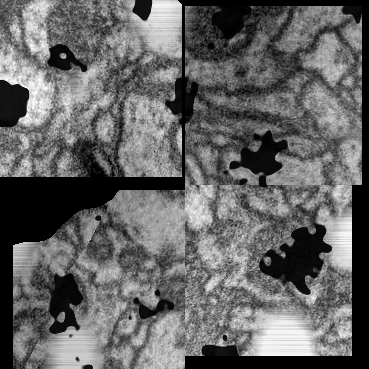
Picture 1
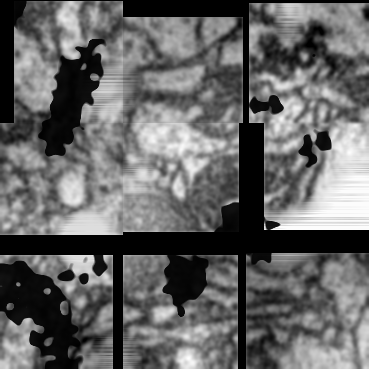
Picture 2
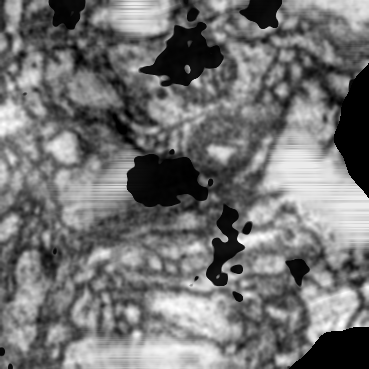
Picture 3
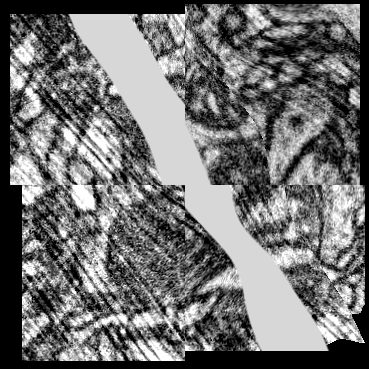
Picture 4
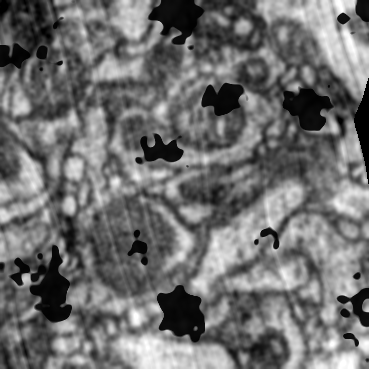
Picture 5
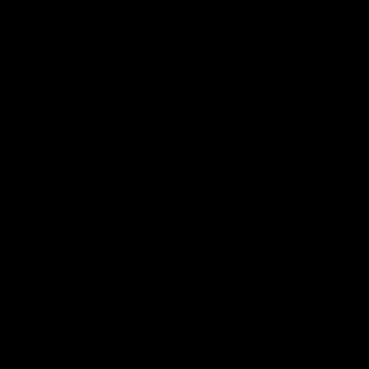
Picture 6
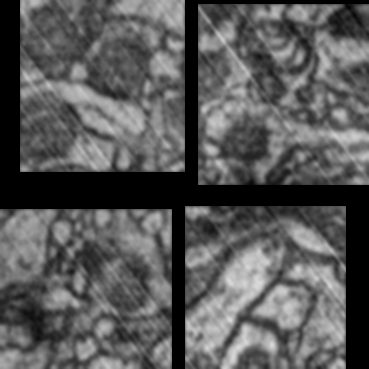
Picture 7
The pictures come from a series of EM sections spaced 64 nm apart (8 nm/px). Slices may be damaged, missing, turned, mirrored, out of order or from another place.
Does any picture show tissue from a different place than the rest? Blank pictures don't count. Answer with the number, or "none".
none

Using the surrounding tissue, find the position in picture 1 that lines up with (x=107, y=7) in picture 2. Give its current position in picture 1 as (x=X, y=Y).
(x=80, y=15)

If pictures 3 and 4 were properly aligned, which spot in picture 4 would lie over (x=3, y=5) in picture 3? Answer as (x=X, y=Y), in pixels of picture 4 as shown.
(x=31, y=70)

